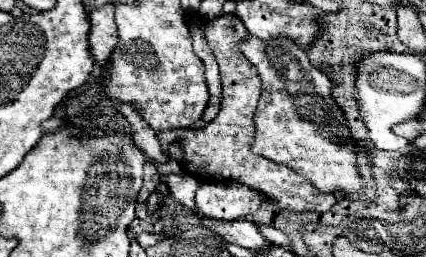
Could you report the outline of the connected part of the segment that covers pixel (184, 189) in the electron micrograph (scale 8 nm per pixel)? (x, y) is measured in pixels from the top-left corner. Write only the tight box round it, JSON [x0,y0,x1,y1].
[162,175,200,209]

